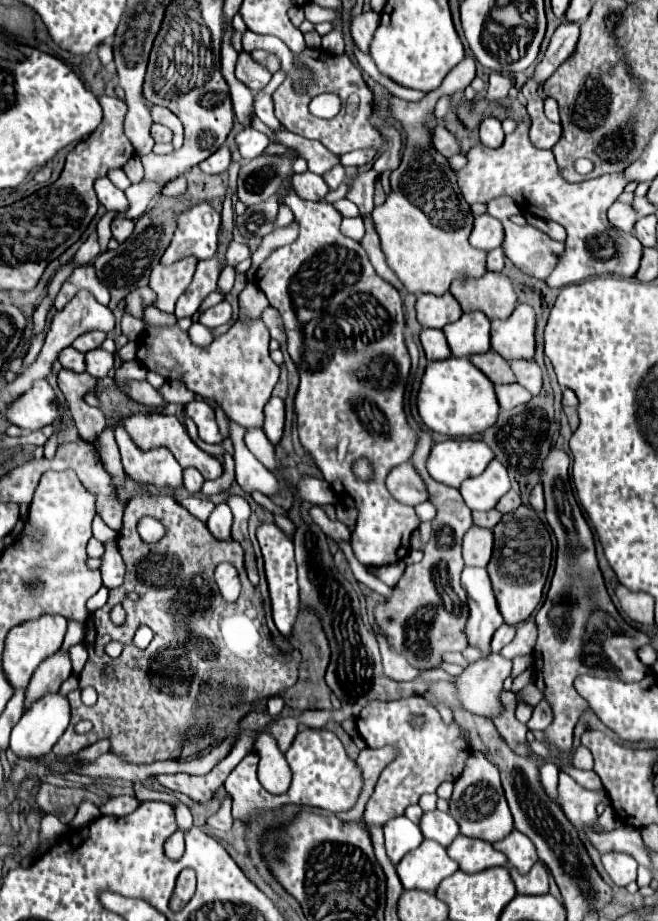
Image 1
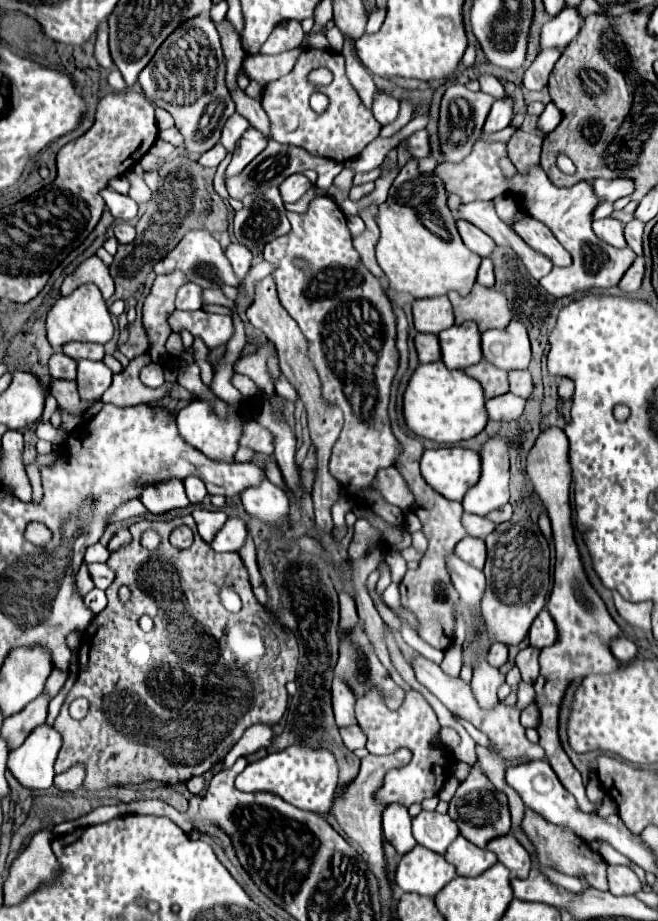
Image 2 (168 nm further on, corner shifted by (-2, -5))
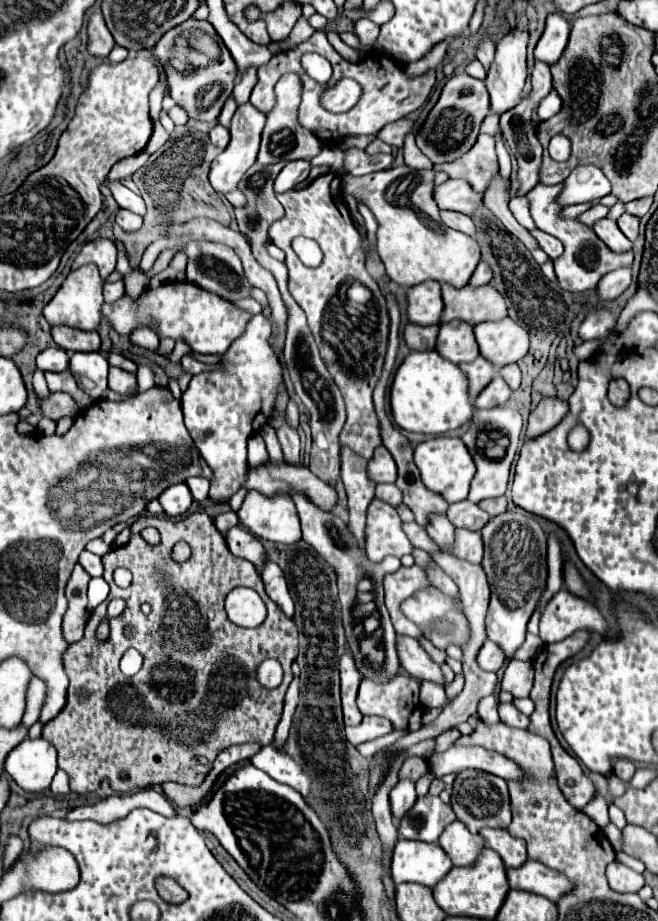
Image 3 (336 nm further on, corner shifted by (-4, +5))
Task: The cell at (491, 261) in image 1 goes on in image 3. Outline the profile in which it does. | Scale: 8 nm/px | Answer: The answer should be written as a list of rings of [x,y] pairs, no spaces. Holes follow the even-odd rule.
[[[481,260],[481,262],[479,262],[479,266],[477,266],[477,270],[473,272],[473,276],[471,276],[471,282],[469,282],[469,284],[473,284],[473,286],[489,284],[489,280],[491,280],[491,278],[493,278],[491,268]]]

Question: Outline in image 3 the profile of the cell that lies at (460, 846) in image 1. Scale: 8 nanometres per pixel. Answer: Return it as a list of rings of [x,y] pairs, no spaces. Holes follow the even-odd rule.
[[[455,820],[443,830],[439,846],[447,852],[455,866],[469,866],[485,848],[485,840],[479,834],[471,834],[463,822]]]

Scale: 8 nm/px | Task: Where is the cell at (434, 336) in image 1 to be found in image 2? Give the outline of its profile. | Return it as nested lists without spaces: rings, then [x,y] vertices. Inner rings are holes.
[[[417,334],[415,336],[415,348],[419,362],[437,362],[441,360],[441,346],[435,334]]]

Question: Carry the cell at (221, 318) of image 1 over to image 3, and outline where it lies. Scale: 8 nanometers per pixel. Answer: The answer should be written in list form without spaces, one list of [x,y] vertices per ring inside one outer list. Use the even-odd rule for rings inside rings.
[[[173,282],[151,292],[143,292],[137,302],[125,294],[115,304],[105,304],[103,316],[119,334],[131,334],[135,326],[151,326],[155,320],[159,324],[159,338],[183,338],[193,352],[203,354],[227,352],[231,342],[243,334],[251,318],[251,314],[235,308],[231,302],[189,282]]]

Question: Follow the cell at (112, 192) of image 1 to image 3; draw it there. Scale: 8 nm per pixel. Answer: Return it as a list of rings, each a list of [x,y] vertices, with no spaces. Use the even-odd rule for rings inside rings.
[[[111,182],[109,184],[109,190],[113,194],[113,198],[117,200],[119,208],[125,208],[125,210],[131,210],[135,214],[145,214],[145,202],[139,194],[131,192],[127,186],[123,186],[121,182]]]

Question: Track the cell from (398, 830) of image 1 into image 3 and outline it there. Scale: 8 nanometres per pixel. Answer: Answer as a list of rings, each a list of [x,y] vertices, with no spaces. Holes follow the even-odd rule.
[[[399,780],[393,786],[389,798],[391,798],[391,814],[393,814],[393,820],[395,820],[395,824],[399,824],[401,818],[413,808],[413,802],[417,800],[415,784],[405,782],[405,780]]]

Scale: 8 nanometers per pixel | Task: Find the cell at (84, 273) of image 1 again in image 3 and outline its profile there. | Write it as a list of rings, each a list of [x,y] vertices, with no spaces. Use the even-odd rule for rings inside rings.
[[[97,238],[97,240],[87,242],[83,246],[83,250],[73,260],[71,270],[77,270],[85,264],[97,264],[97,268],[101,272],[101,278],[107,280],[107,276],[115,270],[115,256],[117,256],[115,242],[107,240],[107,238]]]

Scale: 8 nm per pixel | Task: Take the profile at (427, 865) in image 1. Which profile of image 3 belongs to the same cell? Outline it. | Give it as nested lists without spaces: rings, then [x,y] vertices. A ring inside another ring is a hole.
[[[399,840],[391,858],[391,876],[395,884],[417,882],[433,888],[453,868],[451,858],[439,844],[417,840]]]

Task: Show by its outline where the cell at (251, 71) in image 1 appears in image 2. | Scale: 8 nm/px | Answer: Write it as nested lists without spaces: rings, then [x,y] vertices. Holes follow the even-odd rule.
[[[293,48],[283,54],[275,54],[275,56],[269,56],[269,54],[245,56],[243,68],[251,80],[257,80],[261,86],[265,86],[271,80],[277,80],[277,78],[289,74],[301,52],[303,52],[303,48]]]

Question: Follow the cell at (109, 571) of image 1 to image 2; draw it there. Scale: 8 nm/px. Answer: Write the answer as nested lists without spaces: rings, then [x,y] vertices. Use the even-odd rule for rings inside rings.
[[[87,564],[87,570],[91,574],[93,584],[101,590],[105,590],[115,578],[115,572],[111,568],[107,568],[107,564]]]

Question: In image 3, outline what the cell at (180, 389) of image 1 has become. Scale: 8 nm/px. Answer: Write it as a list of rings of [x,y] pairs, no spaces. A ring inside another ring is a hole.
[[[109,368],[109,388],[121,396],[137,394],[137,374],[121,368]]]

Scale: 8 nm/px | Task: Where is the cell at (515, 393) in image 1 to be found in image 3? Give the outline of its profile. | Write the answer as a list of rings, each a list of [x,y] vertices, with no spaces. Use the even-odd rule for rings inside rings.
[[[497,376],[475,400],[475,406],[477,408],[495,408],[495,406],[503,406],[507,404],[507,400],[511,398],[513,390],[507,386],[507,382]]]

